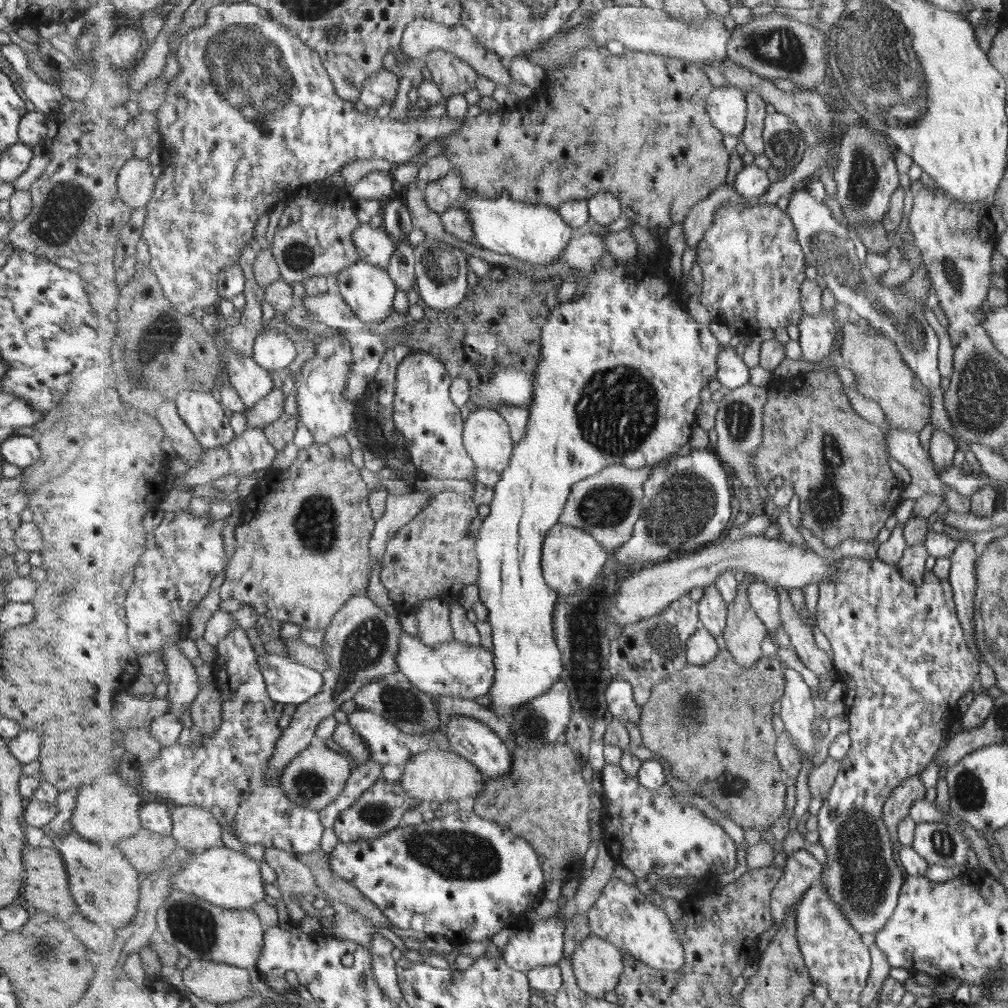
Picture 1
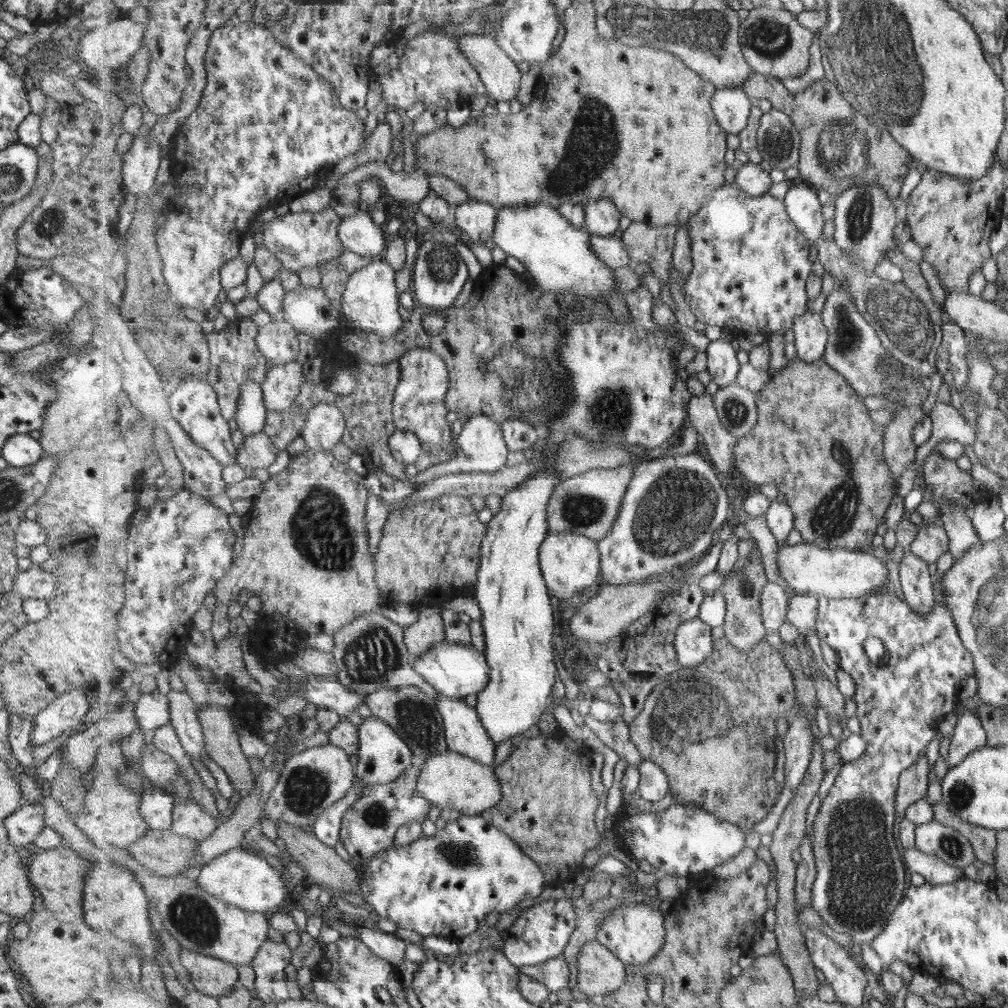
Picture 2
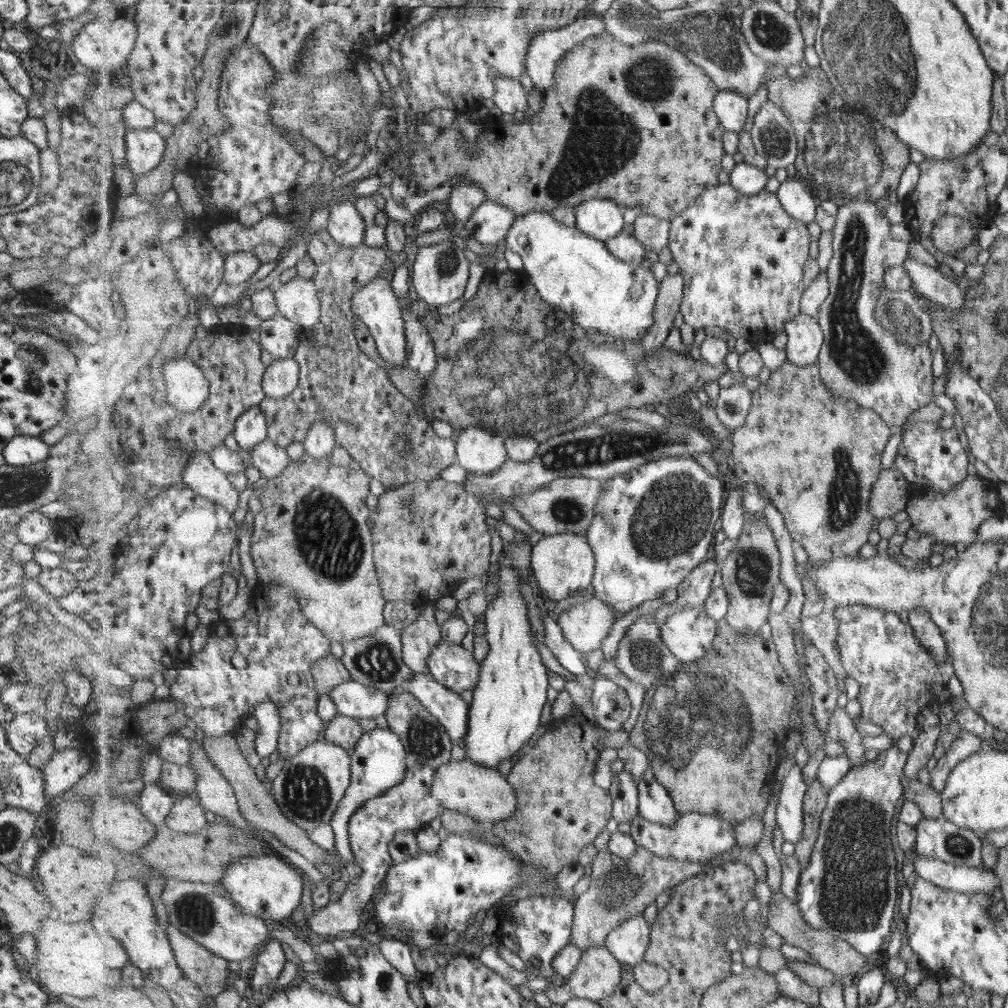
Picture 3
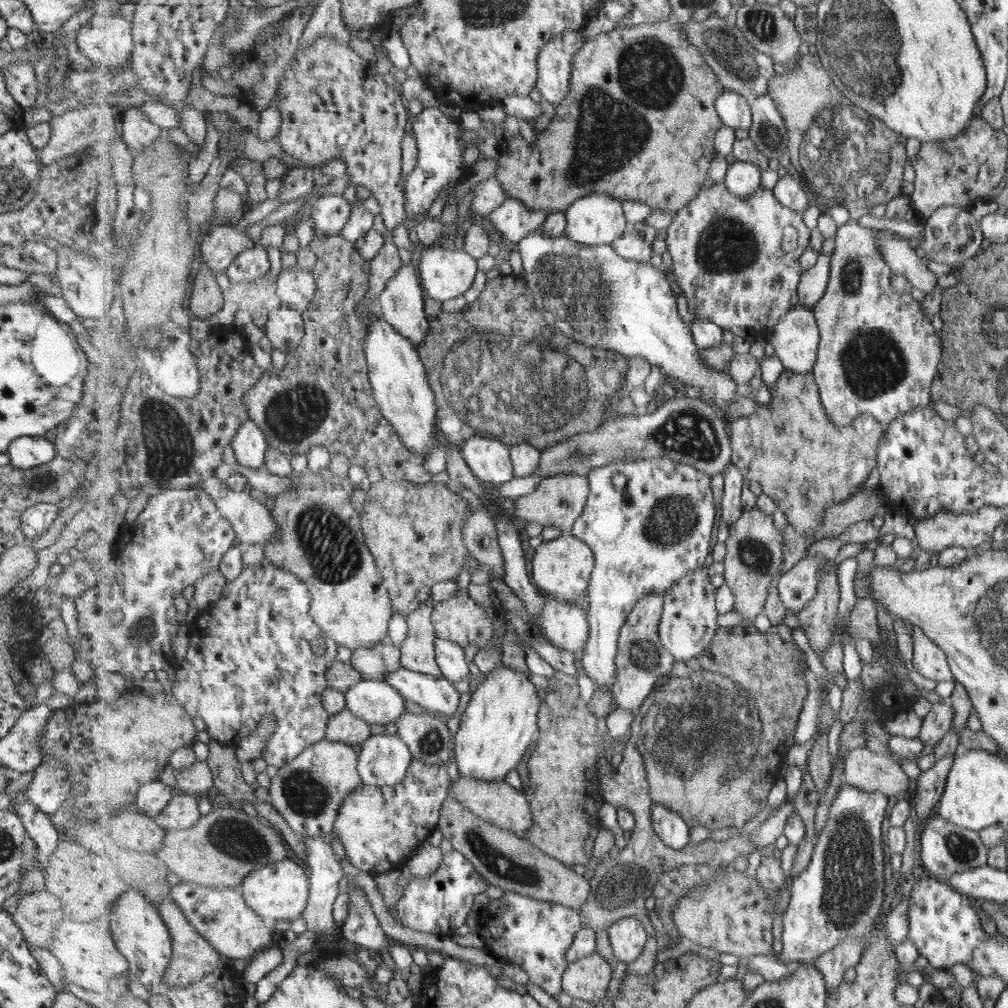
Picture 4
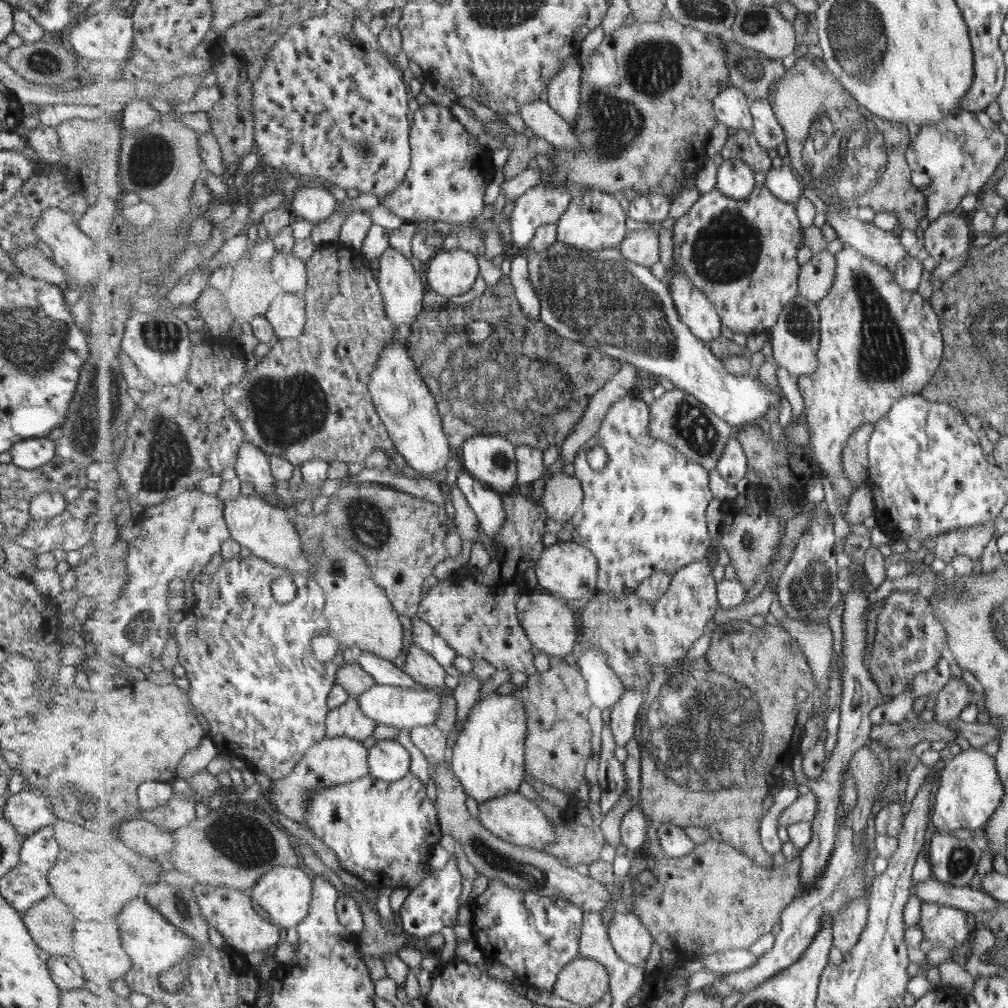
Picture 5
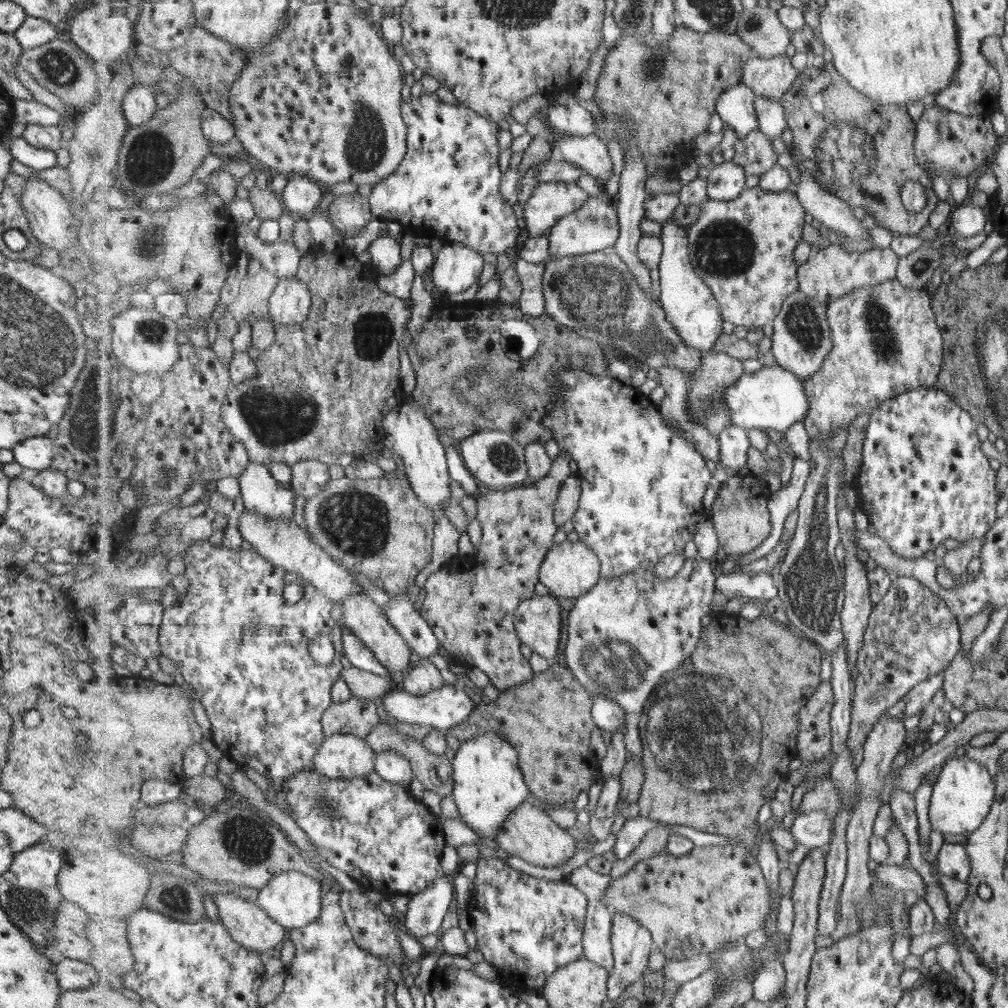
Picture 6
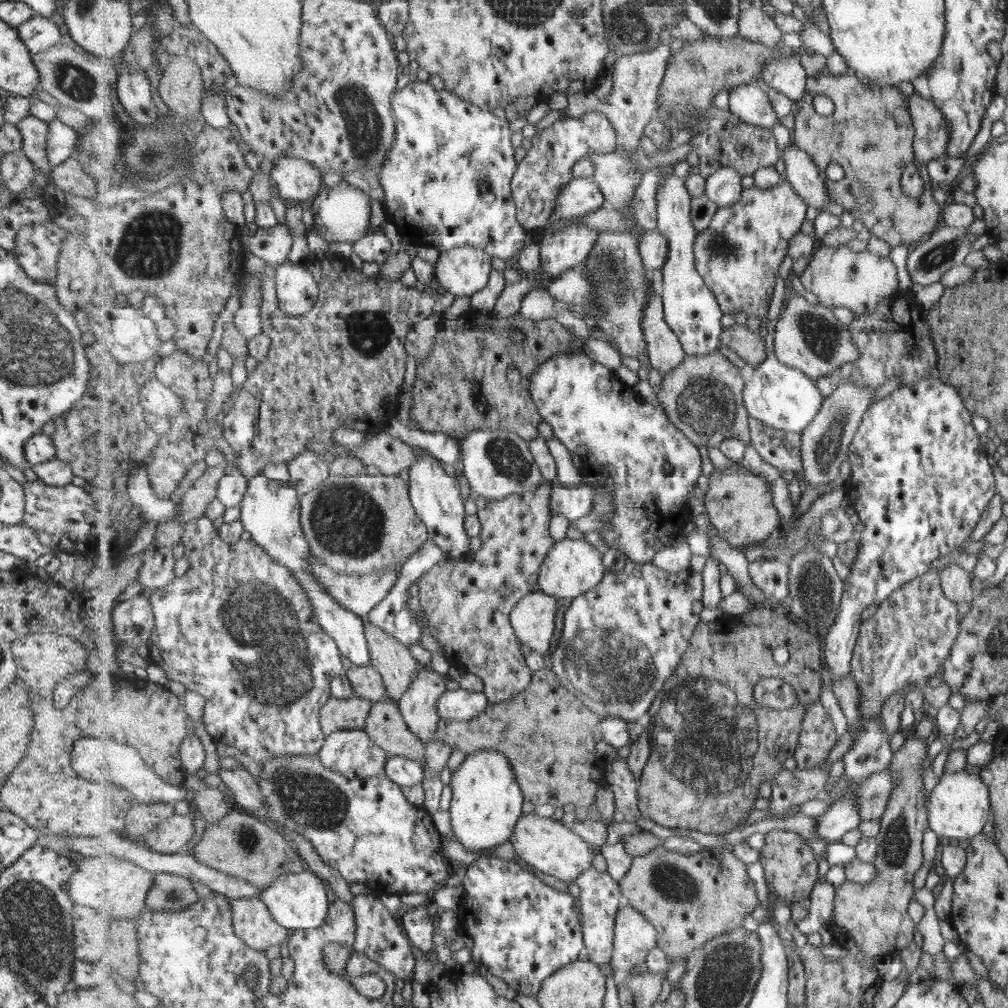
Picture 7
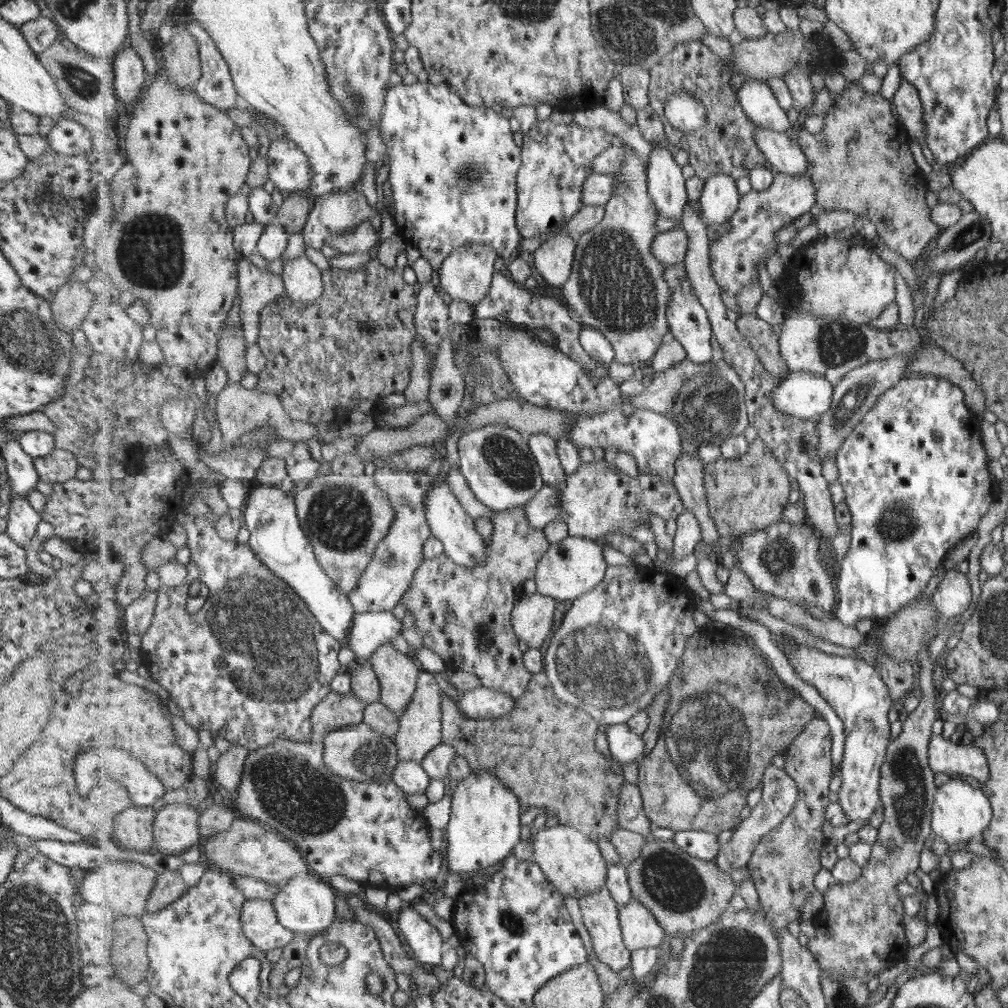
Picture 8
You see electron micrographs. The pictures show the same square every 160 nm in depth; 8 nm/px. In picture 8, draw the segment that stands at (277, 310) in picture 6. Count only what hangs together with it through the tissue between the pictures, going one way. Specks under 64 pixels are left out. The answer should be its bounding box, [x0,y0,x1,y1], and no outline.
[282,254,325,305]

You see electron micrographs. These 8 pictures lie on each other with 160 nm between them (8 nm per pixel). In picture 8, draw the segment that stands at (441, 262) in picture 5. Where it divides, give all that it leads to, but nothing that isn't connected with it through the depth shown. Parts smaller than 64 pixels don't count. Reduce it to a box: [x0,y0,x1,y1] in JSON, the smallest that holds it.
[439,244,497,308]

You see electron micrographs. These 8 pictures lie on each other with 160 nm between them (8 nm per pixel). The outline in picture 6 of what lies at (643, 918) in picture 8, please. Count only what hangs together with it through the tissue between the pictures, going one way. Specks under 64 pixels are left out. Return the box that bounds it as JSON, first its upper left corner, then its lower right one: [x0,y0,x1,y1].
[608,912,657,1002]

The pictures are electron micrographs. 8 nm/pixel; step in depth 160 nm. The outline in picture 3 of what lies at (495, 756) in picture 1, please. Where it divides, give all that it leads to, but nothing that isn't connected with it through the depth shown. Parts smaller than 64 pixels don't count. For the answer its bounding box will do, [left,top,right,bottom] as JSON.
[410,672,470,748]

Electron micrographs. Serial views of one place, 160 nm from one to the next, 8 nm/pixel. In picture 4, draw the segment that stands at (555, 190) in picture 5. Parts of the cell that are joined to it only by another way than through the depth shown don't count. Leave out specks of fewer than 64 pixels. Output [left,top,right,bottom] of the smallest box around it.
[485,199,549,244]

